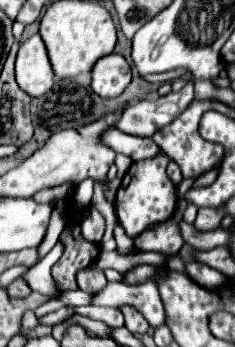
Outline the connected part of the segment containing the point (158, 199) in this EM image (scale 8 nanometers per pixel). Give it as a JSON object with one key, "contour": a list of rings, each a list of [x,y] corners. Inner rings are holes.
{"contour":[[[160,152],[152,160],[134,162],[130,166],[128,174],[122,178],[114,208],[118,214],[118,222],[124,226],[128,236],[136,236],[146,226],[154,224],[156,220],[168,220],[176,212],[178,194],[176,194],[176,186],[170,182],[166,173],[168,163],[168,156],[164,152]]]}

